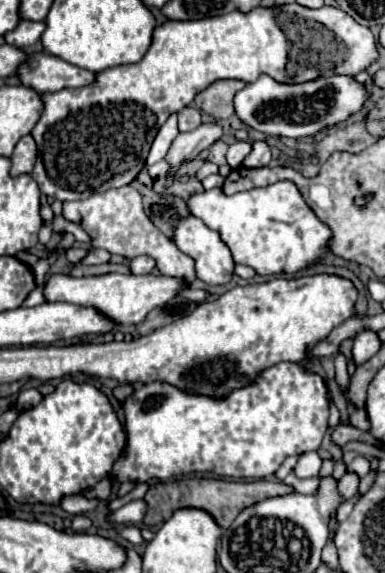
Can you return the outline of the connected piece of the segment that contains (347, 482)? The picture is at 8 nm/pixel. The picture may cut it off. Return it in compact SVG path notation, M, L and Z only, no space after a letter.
M347 471L347 473L339 479L339 491L341 491L341 495L343 495L345 499L353 497L353 495L357 493L357 487L359 487L359 477L357 477L355 473L351 473L351 471Z

